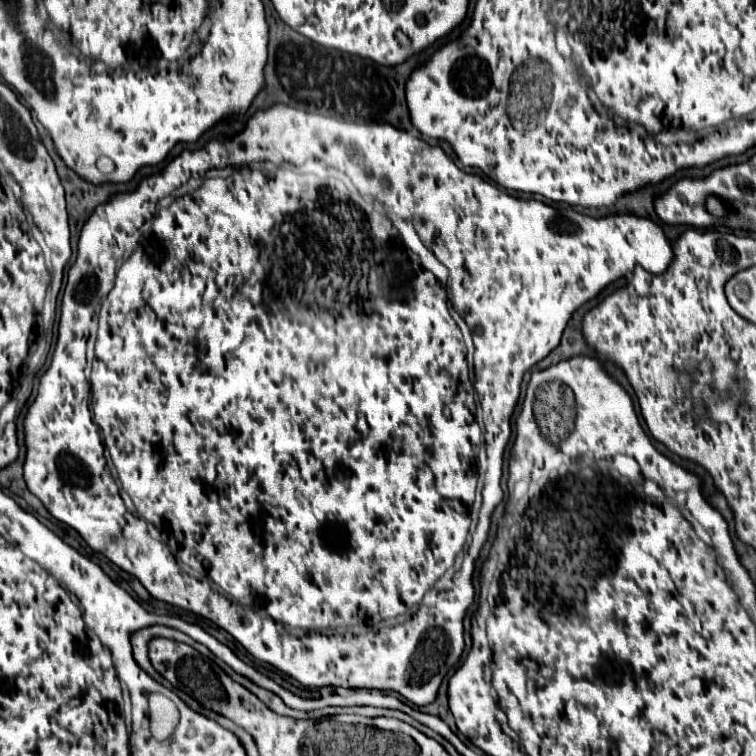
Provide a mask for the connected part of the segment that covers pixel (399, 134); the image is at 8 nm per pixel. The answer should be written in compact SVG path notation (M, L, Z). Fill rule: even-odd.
M276 104L276 106L272 106L272 108L268 108L268 110L258 110L258 112L256 112L256 114L254 114L254 116L252 116L252 118L250 118L250 120L248 120L248 124L246 124L246 130L244 130L244 132L242 132L242 134L238 134L238 136L236 136L236 138L232 138L232 140L228 140L228 142L220 142L220 140L212 140L212 142L208 142L208 144L206 144L206 146L204 146L204 148L202 148L202 150L196 150L196 152L188 152L188 150L184 150L184 152L182 152L182 154L180 154L180 156L176 156L176 158L174 158L174 160L172 160L172 162L170 162L170 164L168 164L168 166L166 166L166 168L164 168L164 172L162 172L162 174L156 174L156 176L150 176L150 178L144 178L144 180L142 180L142 182L140 182L140 186L138 186L138 188L136 188L136 190L134 190L134 192L132 192L132 194L118 194L118 196L114 196L114 198L112 198L112 200L110 200L110 202L106 202L106 204L102 204L102 206L98 206L98 208L96 208L96 210L94 210L94 212L92 212L92 216L90 216L90 218L88 218L88 220L86 220L86 224L84 224L84 228L82 228L82 234L80 234L80 242L78 242L78 258L76 258L76 262L74 262L74 266L72 266L72 268L70 268L70 272L68 272L68 286L66 286L66 290L64 290L64 298L62 298L62 316L60 316L60 326L58 326L58 342L56 342L56 350L54 350L54 358L52 358L52 364L50 364L50 368L48 368L48 370L46 370L46 374L44 374L44 376L42 376L42 378L40 378L40 386L38 386L38 396L36 396L36 400L34 400L34 402L32 402L32 404L30 404L30 408L28 408L28 414L26 414L26 422L24 422L24 426L26 426L26 448L28 448L28 452L26 452L26 462L24 462L24 480L26 480L26 484L28 484L28 490L30 490L30 492L32 492L32 494L34 494L34 496L36 496L36 498L40 498L40 502L42 502L42 504L44 504L44 506L46 506L46 510L48 510L48 512L50 512L50 514L52 514L52 516L54 516L54 518L56 518L56 520L60 520L60 522L64 522L64 524L68 524L68 526L70 526L70 528L74 528L74 530L76 530L76 532L78 532L78 534L80 534L80 536L82 536L82 538L84 538L84 540L86 540L86 544L88 544L88 546L90 546L90 548L92 548L92 550L94 550L94 552L100 552L100 554L104 554L104 556L106 556L106 558L108 558L108 560L112 560L112 562L114 562L114 564L116 564L116 566L118 566L118 568L122 568L122 570L124 570L124 572L128 572L128 574L132 574L132 576L136 576L136 578L138 578L138 580L140 580L140 582L142 582L142 586L144 586L144 588L146 588L146 590L148 590L148 592L150 592L150 596L152 596L152 598L156 598L156 600L162 600L162 602L168 602L168 604L172 604L172 606L178 606L178 608L182 608L182 610L188 610L188 612L194 612L194 614L198 614L198 616L202 616L202 618L208 618L208 620L212 620L212 622L214 622L214 624L218 624L218 626L220 626L220 628L224 628L224 630L226 630L226 632L228 632L228 634L232 634L232 636L234 636L234 638L236 638L236 640L238 640L238 642L240 642L240 644L242 644L242 646L244 646L244 648L246 648L246 650L248 650L248 652L250 652L250 654L252 654L252 656L254 656L254 658L256 658L256 660L260 660L260 662L266 662L266 664L270 664L270 666L274 666L274 668L278 668L278 670L280 670L280 672L284 672L284 674L288 674L288 676L292 676L292 678L294 678L294 680L298 680L298 682L300 682L300 684L302 684L302 686L304 686L304 688L324 688L324 686L342 686L342 688L370 688L370 690L384 690L384 692L396 692L396 694L400 694L400 696L402 696L402 698L406 698L406 700L408 700L408 702L412 702L412 704L416 704L416 706L426 706L426 704L430 704L430 702L434 702L434 700L436 700L436 692L438 692L438 688L440 688L440 684L442 684L442 680L444 680L444 676L446 676L446 672L448 672L448 666L446 666L446 660L458 660L458 658L460 658L460 654L462 654L462 650L464 650L464 626L462 626L462 620L464 620L464 614L466 614L466 610L468 610L468 606L470 606L470 604L472 604L472 602L474 602L474 586L472 586L472 572L474 572L474 560L476 560L476 558L478 558L478 554L480 554L480 548L482 548L482 544L484 544L484 542L486 542L486 536L488 536L488 528L490 528L490 516L492 516L492 512L494 512L494 508L496 508L496 506L498 506L498 504L500 504L500 502L502 502L502 488L500 488L500 478L502 478L502 454L504 454L504 448L506 448L506 444L508 444L508 440L510 440L510 416L512 416L512 412L514 412L514 406L516 406L516 402L518 402L518 396L520 396L520 384L522 384L522 376L524 376L524 372L526 372L526 370L530 370L530 368L532 368L532 366L534 366L534 364L538 364L538 362L540 362L540 360L544 360L544 358L546 358L546 356L548 356L548 354L550 354L550 352L552 352L552 350L554 350L554 348L556 348L556 346L558 346L558 344L560 344L560 338L562 338L562 332L564 332L564 328L566 328L566 324L568 324L568 322L570 322L570 318L572 318L572 314L574 314L574 312L576 312L576 310L578 310L578 308L580 308L580 306L582 306L582 304L586 304L586 302L588 302L588 300L592 300L592 298L596 298L596 296L598 296L598 294L600 294L600 292L602 292L602 290L604 290L604 288L606 288L606 286L610 286L610 284L614 284L614 282L616 282L616 280L620 280L620 278L624 278L624 276L626 276L626 274L628 274L628 272L634 272L634 268L636 268L636 266L642 266L642 268L644 268L644 270L646 270L646 272L650 272L650 274L662 274L662 272L666 272L666 270L668 270L668 266L670 266L670 262L672 262L672 260L674 260L674 256L672 256L672 246L670 246L670 240L668 240L668 238L666 238L666 234L664 234L664 230L662 230L662 228L660 228L660 226L658 226L658 224L656 224L656 222L652 222L652 220L648 220L648 218L640 218L640 216L632 216L632 214L614 214L614 216L606 216L606 218L598 218L598 220L596 220L596 218L590 218L590 216L584 216L584 214L580 214L580 212L576 212L576 210L572 210L572 208L566 208L566 210L564 210L564 216L562 216L562 210L556 210L556 208L552 208L552 206L546 206L546 204L542 204L542 202L538 202L538 200L520 200L520 198L514 198L514 196L510 196L510 194L506 194L506 192L502 192L502 190L500 190L500 188L496 188L496 186L492 186L492 184L488 184L488 182L484 182L484 180L482 180L482 178L480 178L480 176L476 176L476 174L468 174L468 172L464 172L464 170L460 170L460 168L458 168L458 166L456 166L456 164L454 164L454 162L452 162L452 160L450 160L450 158L448 158L448 156L446 156L446 154L444 154L444 150L442 150L442 148L440 148L440 146L430 146L430 144L426 144L426 142L424 142L424 140L420 140L420 138L416 138L416 136L414 136L414 134L410 134L410 132L404 132L404 130L398 130L398 128L394 128L394 126L390 126L390 124L350 124L350 122L340 122L340 120L334 120L334 118L328 118L328 116L322 116L322 114L310 114L310 112L304 112L304 110L298 110L298 108L292 108L292 106L278 106L278 104ZM252 162L257 162L257 163L263 163L263 172L258 172L258 170L252 170L252 168L244 168L244 167L248 167L248 166L250 166L250 164L252 164ZM222 168L242 168L242 170L234 170L234 172L232 172L232 176L228 176L228 178L220 178L220 176L218 176L218 178L202 178L202 176L206 176L206 174L208 174L208 172L210 172L210 170L222 170ZM304 174L316 174L316 176L318 176L318 178L336 178L336 180L342 180L342 182L344 182L344 186L342 186L342 192L344 192L344 194L332 194L332 190L330 190L330 188L326 188L326 184L322 184L322 182L312 182L312 180L310 180L310 178L308 178L308 176L304 176ZM192 178L202 178L202 180L200 180L200 182L202 182L202 184L200 184L200 186L198 186L198 188L196 188L196 190L192 190L192 192L186 192L186 194L182 194L182 196L178 196L178 198L174 198L174 202L172 202L172 204L170 204L170 206L168 206L168 208L160 208L160 210L158 210L158 214L156 214L156 216L154 216L154 215L155 215L155 213L156 213L156 206L158 206L158 202L160 202L160 200L162 200L162 198L164 198L164 196L170 196L170 194L172 194L172 192L174 192L174 190L178 190L178 188L182 188L182 186L184 186L184 184L188 184L188 180L192 180ZM388 213L392 213L392 214L396 214L396 216L398 216L398 218L394 218L394 220L392 220L392 222L394 222L394 226L396 226L396 228L398 228L398 230L397 230L397 229L396 229L396 228L395 228L395 227L394 227L394 226L393 226L393 224L392 224L392 222L391 222L391 220L390 220L390 219L391 219L391 218L389 218L389 216L388 216ZM153 217L154 217L154 226L152 226L152 236L150 236L150 238L142 238L142 240L140 240L140 244L138 244L138 248L136 248L136 252L134 252L134 251L125 251L125 250L122 250L122 242L124 242L124 239L125 239L125 238L124 238L124 237L123 237L123 236L124 236L124 234L130 234L130 232L131 232L131 231L133 231L133 230L140 230L140 228L142 228L142 226L144 226L144 222L146 222L146 221L148 221L148 220L150 220L150 219L152 219L152 218L153 218ZM398 232L400 232L400 238L402 238L402 242L404 242L404 244L406 244L406 248L410 248L410 250L412 250L412 252L414 252L414 254L418 254L418 256L420 256L420 262L422 262L422 266L424 266L424 268L426 268L426 270L424 270L424 268L422 268L422 266L416 266L416 262L412 262L412 252L410 252L410 250L406 250L406 248L402 248L402 246L400 246L400 248L398 248L398 244L394 244L394 242L392 242L392 241L391 241L391 240L396 240L396 238L398 238L398 237L399 237L399 233L398 233ZM446 294L448 294L448 298L450 298L450 304L452 304L452 306L454 306L454 308L458 308L458 310L462 310L462 312L466 312L466 314L468 314L468 316L482 316L482 318L474 318L474 326L472 326L472 340L474 340L474 388L476 388L476 392L478 392L478 400L480 400L480 404L479 404L479 403L478 403L478 402L477 402L477 401L476 401L476 406L474 406L474 388L472 388L472 384L470 384L470 380L468 380L468 372L466 372L466 352L464 352L464 346L462 346L462 334L460 334L460 330L458 330L458 326L456 326L456 324L454 324L454 322L452 322L452 316L450 316L450 312L448 312L448 298L446 298ZM86 365L91 365L91 369L92 369L92 371L91 371L91 374L90 374L90 378L89 378L89 379L87 379L87 377L86 377L86 375L85 375L85 368L86 368ZM484 426L486 426L486 434L484 434L484 440L486 440L486 454L488 454L488 470L486 470L486 476L484 476L484 488L482 488L482 508L480 508L480 512L478 512L478 528L476 528L476 530L474 530L474 534L472 534L472 542L470 542L470 548L468 548L468 552L464 552L464 554L462 554L462 558L460 558L460 566L458 566L458 570L456 570L456 572L454 572L454 580L452 580L452 584L450 584L450 588L448 588L448 590L444 590L444 592L436 592L436 590L434 590L434 592L432 592L432 600L434 600L434 604L432 604L432 606L426 606L426 604L424 604L424 606L422 606L422 604L420 604L420 602L422 602L422 598L424 598L424 594L426 594L426 592L428 592L428 590L430 590L430 588L432 588L432 586L434 586L434 582L438 582L438 580L440 580L440 578L442 578L442 574L444 574L444 572L446 572L446 570L448 570L448 568L452 568L452 566L454 566L454 558L456 558L456 554L458 554L458 552L460 552L460 550L462 550L462 546L464 546L464 542L466 542L466 536L468 536L468 530L470 530L470 508L468 508L468 506L470 506L470 504L472 504L472 500L474 500L474 494L476 494L476 472L474 472L474 460L476 460L476 456L478 456L478 448L480 448L480 444L482 444L482 430L484 430ZM114 479L115 479L115 480L116 480L116 481L117 481L117 482L121 482L121 484L122 484L122 486L123 486L123 488L124 488L124 490L126 490L126 492L128 492L128 494L130 494L130 498L132 498L132 502L134 502L134 508L136 508L136 512L138 512L138 516L136 516L136 514L130 514L130 512L128 512L128 510L126 510L126 508L124 508L124 502L122 502L122 498L121 498L121 496L120 496L120 494L119 494L119 488L118 488L118 486L116 486L116 482L114 482ZM148 524L152 524L152 526L154 526L154 528L156 528L156 530L158 530L158 534L160 534L160 538L162 538L162 540L156 540L156 538L152 538L152 536L150 536L150 532L148 532ZM178 560L180 560L180 562L182 562L182 564L186 564L186 566L188 566L188 568L190 568L190 570L192 570L192 572L184 572L184 570L182 570L182 568L180 568L180 564L178 564ZM284 624L286 624L286 626L294 626L294 628L295 628L295 635L294 635L294 634L290 634L290 632L288 632L288 630L286 630L286 628L285 628L285 625L284 625Z

